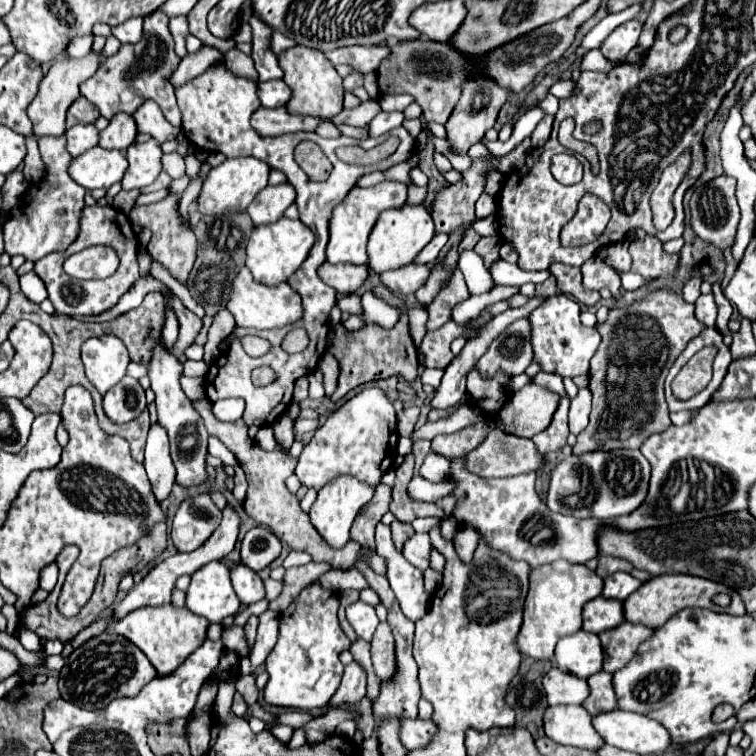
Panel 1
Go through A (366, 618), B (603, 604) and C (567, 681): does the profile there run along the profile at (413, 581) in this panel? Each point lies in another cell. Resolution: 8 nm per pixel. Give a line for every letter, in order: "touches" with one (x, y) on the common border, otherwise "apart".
A: apart
B: apart
C: apart

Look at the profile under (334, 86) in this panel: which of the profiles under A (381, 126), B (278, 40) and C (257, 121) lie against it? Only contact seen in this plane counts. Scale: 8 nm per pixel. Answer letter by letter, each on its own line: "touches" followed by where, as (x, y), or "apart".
A: apart
B: touches (288, 49)
C: touches (301, 115)

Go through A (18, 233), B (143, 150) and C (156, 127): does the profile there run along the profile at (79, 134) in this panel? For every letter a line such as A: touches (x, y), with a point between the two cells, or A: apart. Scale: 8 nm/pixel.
A: touches (65, 147)
B: apart
C: apart

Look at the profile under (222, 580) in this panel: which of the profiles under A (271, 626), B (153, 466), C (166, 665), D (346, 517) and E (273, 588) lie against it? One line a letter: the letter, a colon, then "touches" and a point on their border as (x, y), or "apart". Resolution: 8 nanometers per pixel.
A: apart
B: apart
C: touches (196, 614)
D: apart
E: apart

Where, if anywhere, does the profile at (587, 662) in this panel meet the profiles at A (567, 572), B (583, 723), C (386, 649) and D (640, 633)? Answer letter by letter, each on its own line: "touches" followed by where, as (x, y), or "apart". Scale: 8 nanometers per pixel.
A: touches (560, 638)
B: apart
C: apart
D: touches (602, 649)

